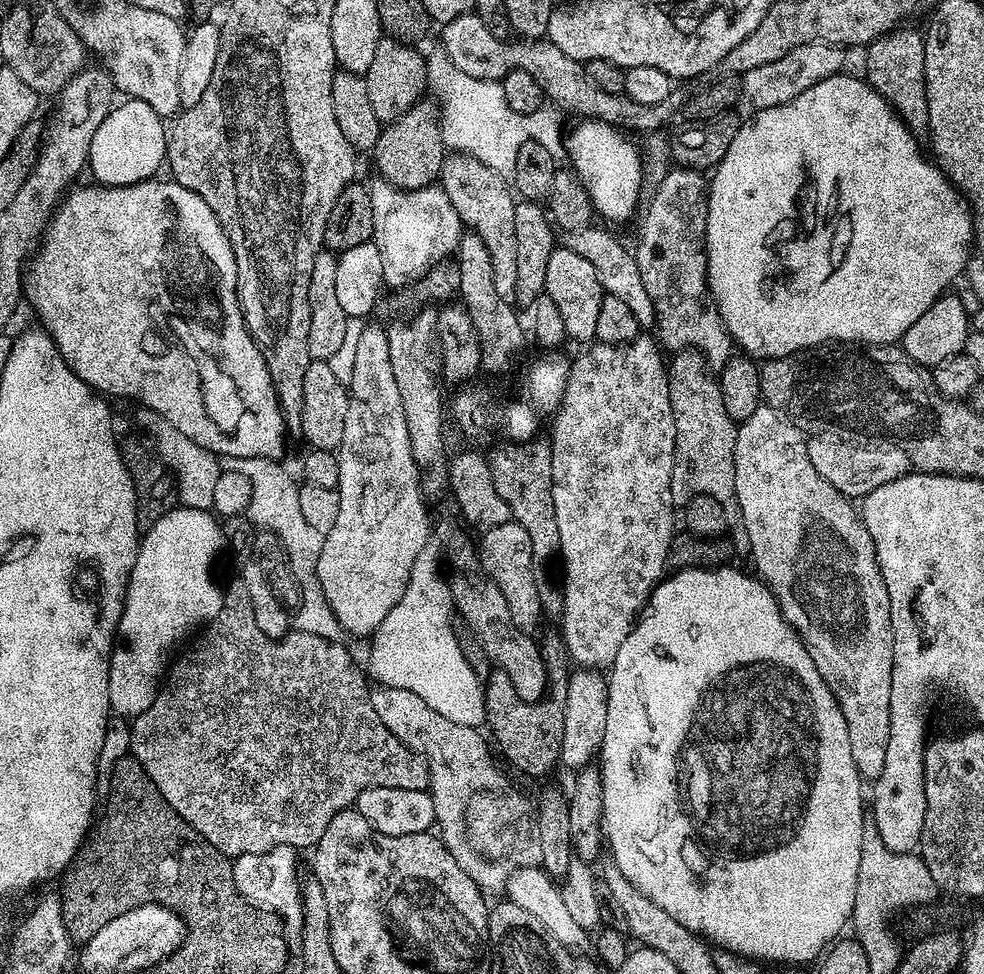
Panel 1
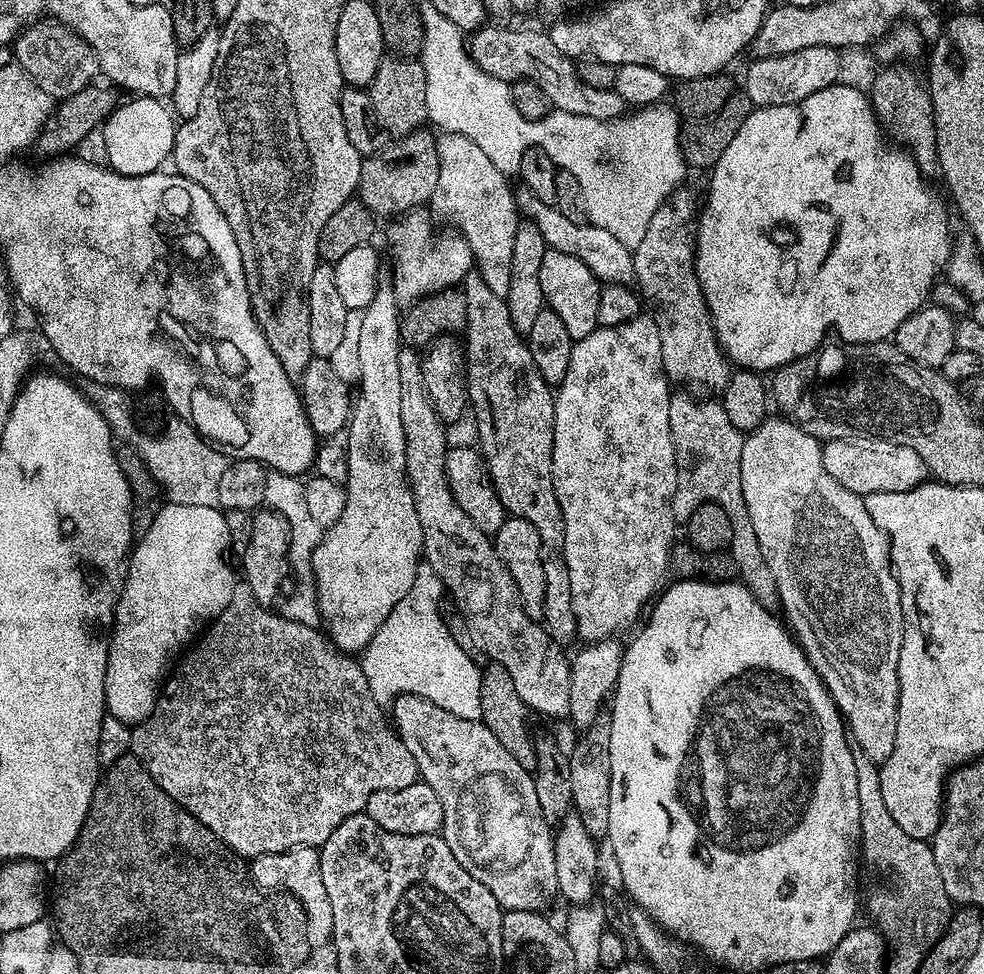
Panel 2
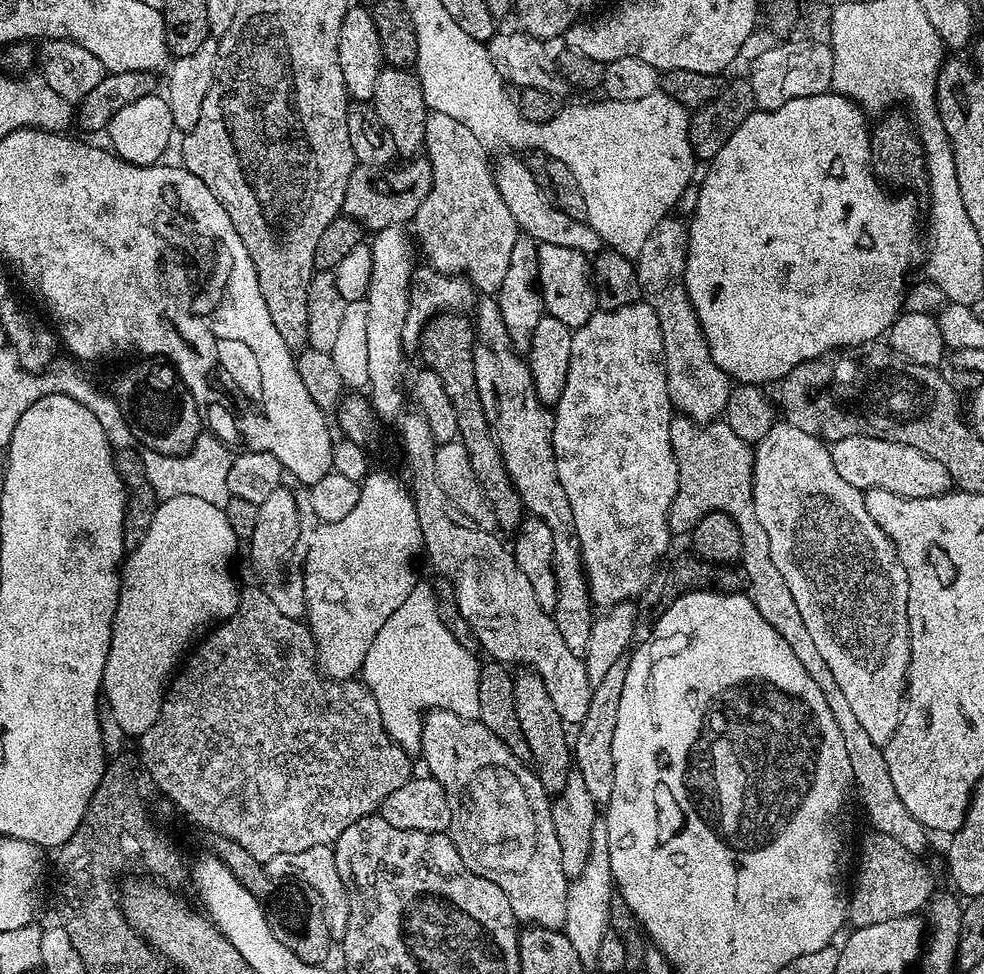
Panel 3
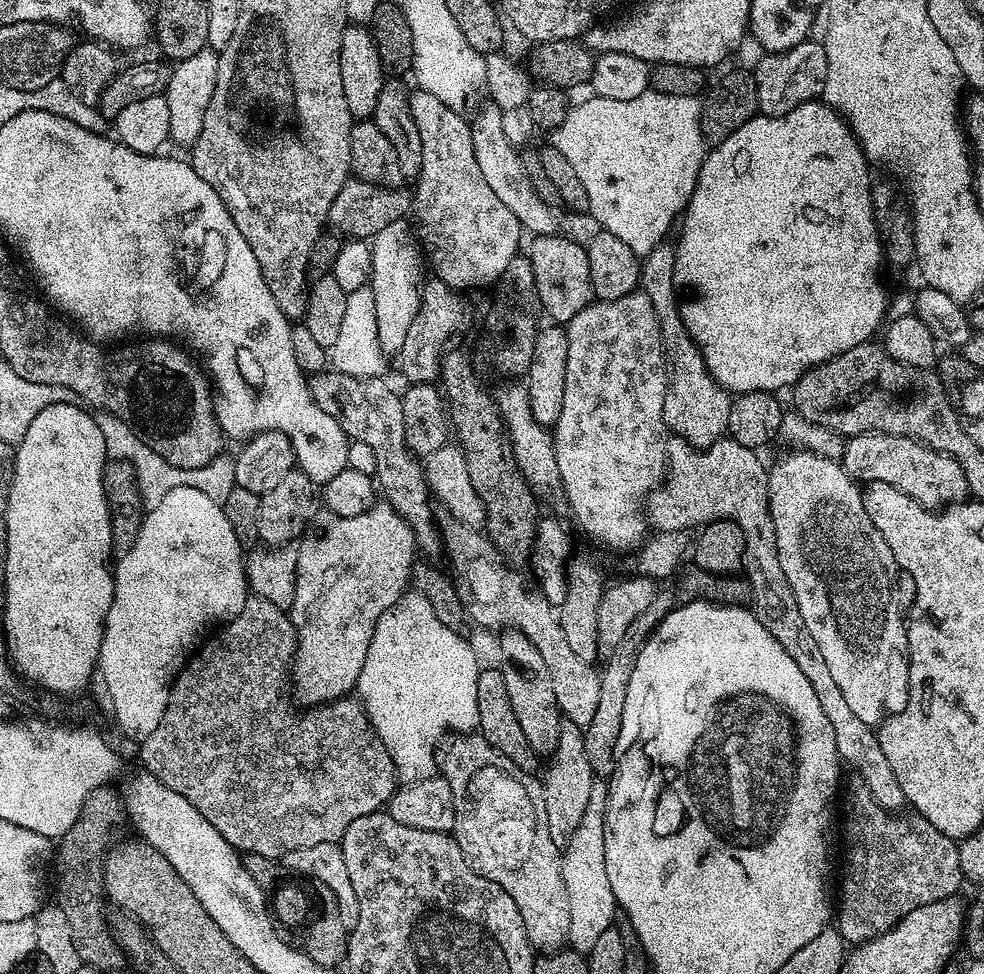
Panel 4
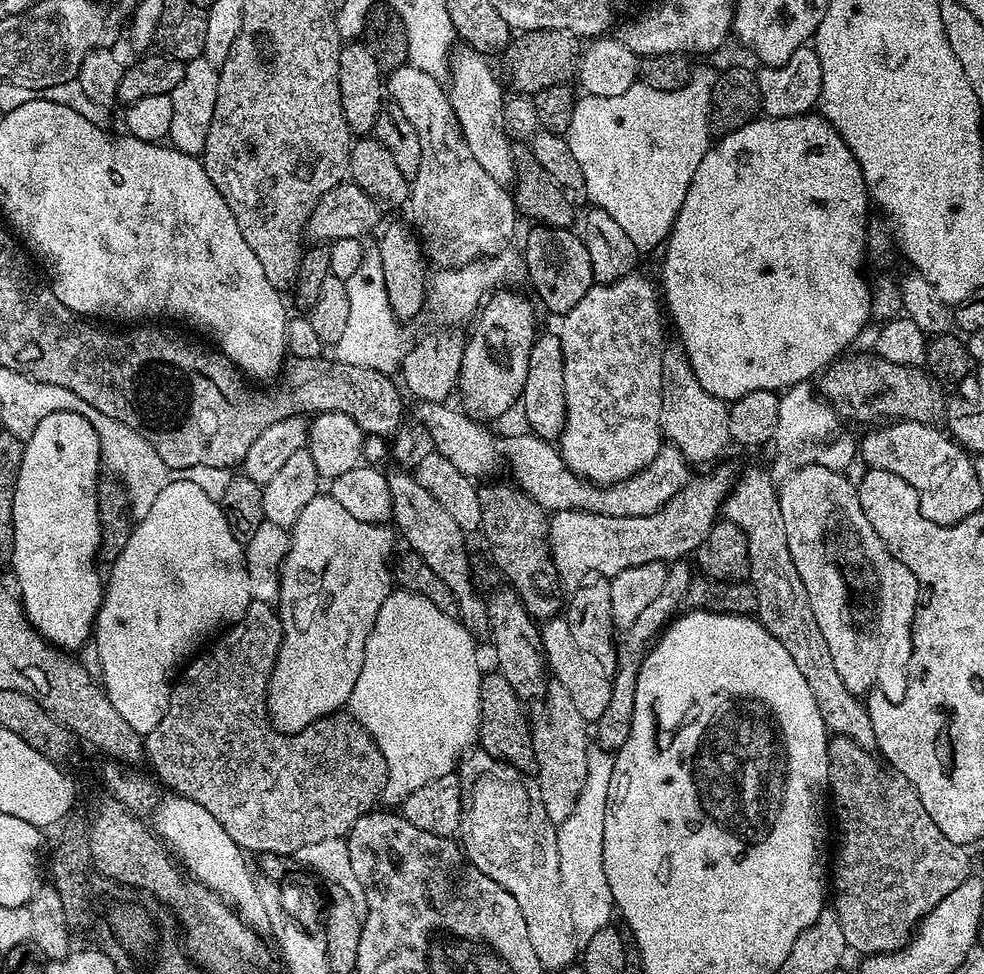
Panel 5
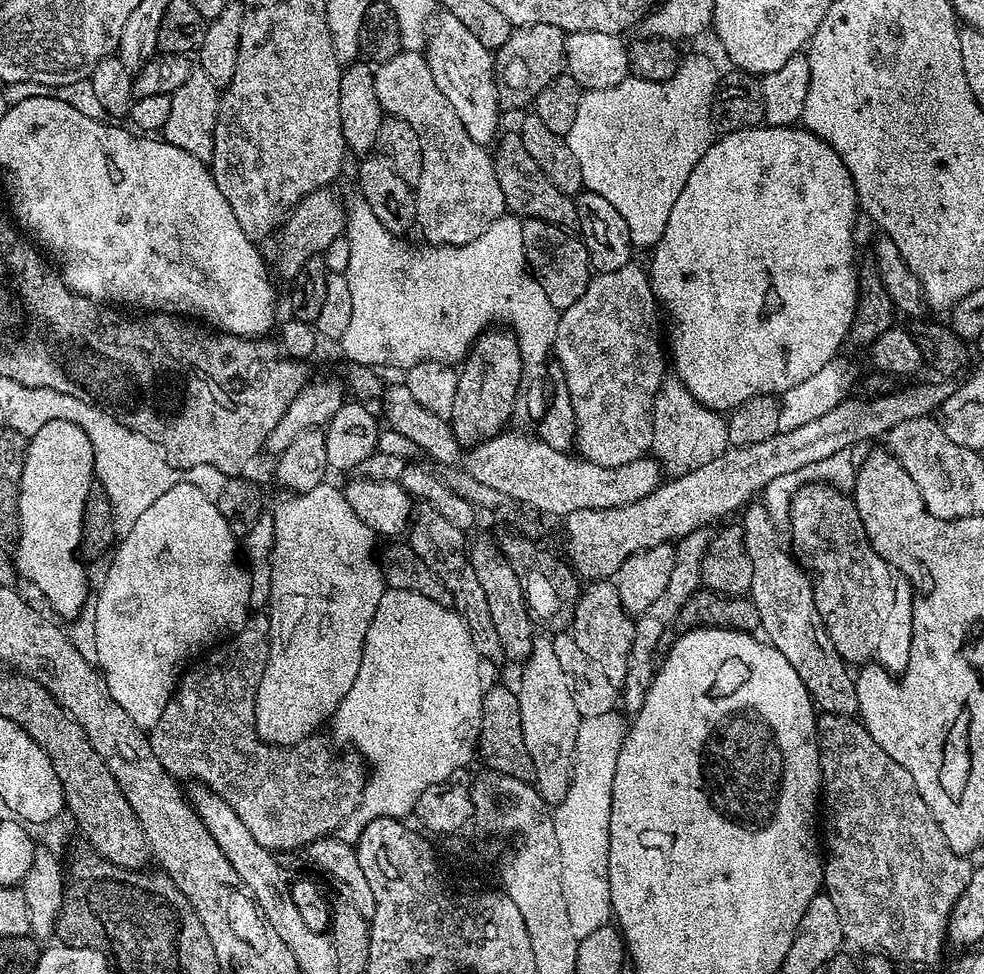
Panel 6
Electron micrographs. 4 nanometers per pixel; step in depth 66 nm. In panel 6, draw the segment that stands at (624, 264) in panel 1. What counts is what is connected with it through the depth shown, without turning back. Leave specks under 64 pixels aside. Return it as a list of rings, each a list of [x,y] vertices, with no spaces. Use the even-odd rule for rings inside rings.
[[[441,11],[431,25],[426,40],[426,55],[430,74],[434,74],[434,82],[438,82],[438,90],[442,90],[450,106],[454,106],[454,114],[458,114],[462,126],[466,126],[466,134],[470,134],[474,142],[491,145],[501,131],[502,117],[499,92],[496,89],[493,49],[482,46],[482,42],[478,42],[478,38],[474,38],[474,34],[470,34],[470,30],[458,22],[458,18]]]

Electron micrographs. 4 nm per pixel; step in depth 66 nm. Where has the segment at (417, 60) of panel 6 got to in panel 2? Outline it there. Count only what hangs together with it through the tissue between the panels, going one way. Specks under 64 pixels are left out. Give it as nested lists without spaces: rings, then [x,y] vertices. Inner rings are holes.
[[[440,132],[436,136],[436,149],[438,150],[438,186],[432,195],[431,207],[436,207],[454,227],[459,235],[468,243],[472,251],[475,271],[494,290],[494,294],[507,297],[510,290],[510,254],[514,254],[514,230],[518,223],[518,209],[514,188],[508,185],[509,177],[482,154],[470,138],[453,132]]]

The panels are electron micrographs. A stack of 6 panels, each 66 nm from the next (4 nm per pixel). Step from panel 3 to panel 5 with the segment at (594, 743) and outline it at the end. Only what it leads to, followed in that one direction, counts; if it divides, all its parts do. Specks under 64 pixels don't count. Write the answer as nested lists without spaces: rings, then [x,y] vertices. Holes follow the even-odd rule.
[[[673,561],[667,570],[665,585],[661,593],[654,598],[653,602],[638,614],[632,626],[626,628],[617,643],[616,667],[612,672],[612,686],[609,705],[606,706],[602,718],[597,720],[594,732],[598,734],[597,743],[607,751],[615,752],[625,744],[630,734],[630,723],[633,721],[635,693],[637,690],[638,672],[641,670],[642,662],[645,660],[649,649],[659,639],[664,629],[683,607],[686,590],[694,579],[689,561]]]

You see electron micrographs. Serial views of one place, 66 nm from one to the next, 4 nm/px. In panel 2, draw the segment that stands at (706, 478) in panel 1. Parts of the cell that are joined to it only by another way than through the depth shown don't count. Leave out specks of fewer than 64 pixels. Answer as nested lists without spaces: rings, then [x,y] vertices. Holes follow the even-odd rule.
[[[680,390],[673,395],[670,402],[670,430],[676,437],[676,499],[674,501],[674,515],[677,521],[686,522],[694,510],[703,504],[717,504],[726,510],[732,523],[732,539],[740,548],[733,547],[731,553],[740,564],[739,579],[767,608],[775,609],[778,604],[776,595],[776,579],[770,574],[770,566],[762,558],[762,546],[758,546],[758,534],[754,534],[754,522],[750,522],[750,510],[746,510],[746,498],[742,498],[742,446],[745,433],[739,432],[726,418],[723,403],[708,400],[703,404],[695,400],[687,391]]]

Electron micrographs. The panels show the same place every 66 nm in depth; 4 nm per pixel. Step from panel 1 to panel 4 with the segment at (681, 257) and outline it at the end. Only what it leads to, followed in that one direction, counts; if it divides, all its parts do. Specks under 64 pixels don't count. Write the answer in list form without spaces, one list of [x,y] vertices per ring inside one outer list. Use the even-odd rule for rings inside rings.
[[[671,243],[656,244],[654,250],[643,257],[640,265],[640,288],[650,298],[650,302],[654,302],[664,343],[664,365],[668,371],[664,420],[668,423],[669,433],[681,436],[695,448],[708,448],[728,431],[733,397],[708,373],[694,338],[690,338],[682,322],[676,284],[672,281],[675,257],[676,249]]]

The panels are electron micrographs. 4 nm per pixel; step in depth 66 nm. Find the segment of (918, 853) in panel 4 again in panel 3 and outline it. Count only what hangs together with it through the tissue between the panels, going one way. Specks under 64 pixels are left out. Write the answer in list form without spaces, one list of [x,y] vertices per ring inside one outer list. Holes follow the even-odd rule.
[[[870,832],[862,842],[860,860],[852,876],[854,884],[850,886],[846,917],[849,925],[855,928],[872,926],[923,909],[935,893],[936,886],[927,866],[918,864],[917,860],[917,855],[909,852],[896,839]]]

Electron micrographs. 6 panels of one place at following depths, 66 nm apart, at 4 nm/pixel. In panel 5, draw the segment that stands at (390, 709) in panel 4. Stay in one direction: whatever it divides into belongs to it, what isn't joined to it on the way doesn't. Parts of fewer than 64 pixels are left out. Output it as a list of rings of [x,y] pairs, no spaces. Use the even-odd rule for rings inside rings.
[[[394,590],[386,598],[386,602],[382,602],[382,610],[378,610],[374,630],[370,630],[370,638],[366,642],[366,658],[362,658],[362,674],[358,674],[358,682],[354,682],[354,694],[350,694],[347,707],[350,709],[352,719],[357,720],[372,735],[374,742],[380,747],[386,758],[388,781],[384,787],[383,799],[392,803],[389,805],[399,805],[414,790],[418,790],[418,786],[426,786],[426,782],[430,782],[434,778],[453,775],[457,771],[458,761],[462,754],[467,753],[477,743],[480,734],[478,690],[480,689],[482,667],[480,668],[479,662],[476,661],[476,644],[478,644],[477,637],[469,632],[465,624],[461,624],[455,616],[442,613],[438,607],[434,606],[433,602],[430,602],[428,597],[401,594]]]

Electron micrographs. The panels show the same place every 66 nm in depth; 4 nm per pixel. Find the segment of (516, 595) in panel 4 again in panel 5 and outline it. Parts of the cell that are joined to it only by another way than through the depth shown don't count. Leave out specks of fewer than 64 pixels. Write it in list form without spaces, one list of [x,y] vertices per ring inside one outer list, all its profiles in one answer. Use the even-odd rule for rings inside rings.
[[[553,618],[543,621],[540,628],[540,641],[544,644],[544,659],[547,667],[554,675],[555,683],[566,686],[566,694],[570,694],[574,707],[578,709],[578,714],[589,722],[597,722],[602,718],[602,714],[609,705],[612,676],[610,670],[602,666],[598,658],[586,654],[578,642],[574,642],[574,637],[570,635],[570,626],[567,619]]]

